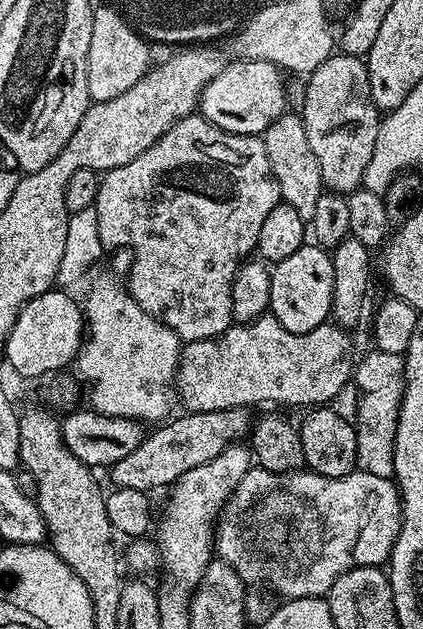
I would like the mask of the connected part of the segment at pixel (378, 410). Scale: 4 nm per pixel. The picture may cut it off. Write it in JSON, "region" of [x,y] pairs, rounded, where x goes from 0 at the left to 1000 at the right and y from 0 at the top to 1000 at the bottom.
{"region":[[[887,553],[858,568],[846,568],[835,585],[835,610],[849,615],[849,650],[835,660],[844,690],[842,739],[856,749],[894,757],[922,758],[931,752],[929,722],[939,696],[939,671],[953,638],[953,603],[957,601],[955,563],[920,563]]]}

